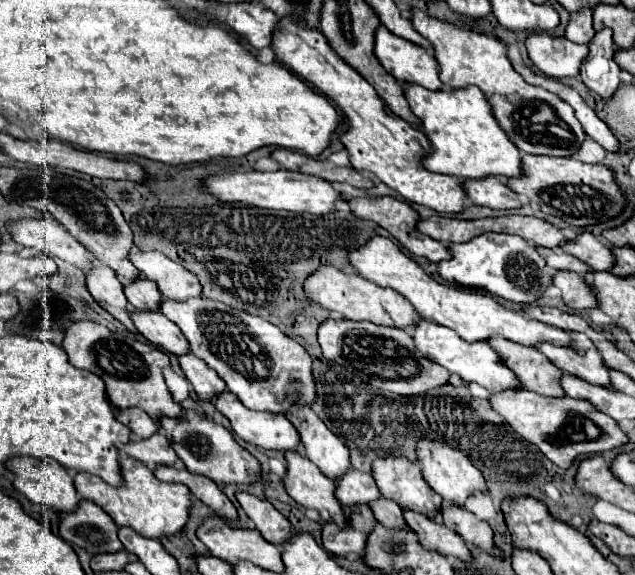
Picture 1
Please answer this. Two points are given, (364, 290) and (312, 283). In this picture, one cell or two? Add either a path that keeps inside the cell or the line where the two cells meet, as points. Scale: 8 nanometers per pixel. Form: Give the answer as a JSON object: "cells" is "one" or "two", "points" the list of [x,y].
{"cells":"one","points":[[338,287]]}

